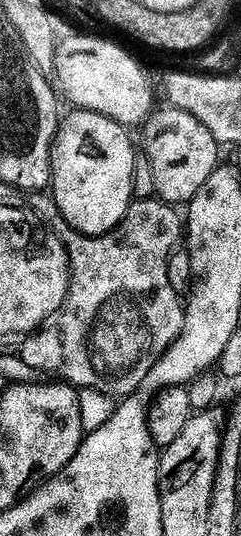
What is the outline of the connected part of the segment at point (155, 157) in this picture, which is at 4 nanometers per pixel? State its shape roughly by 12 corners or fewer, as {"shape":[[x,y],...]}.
{"shape":[[157,110],[143,128],[156,195],[188,205],[222,147],[198,117]]}

